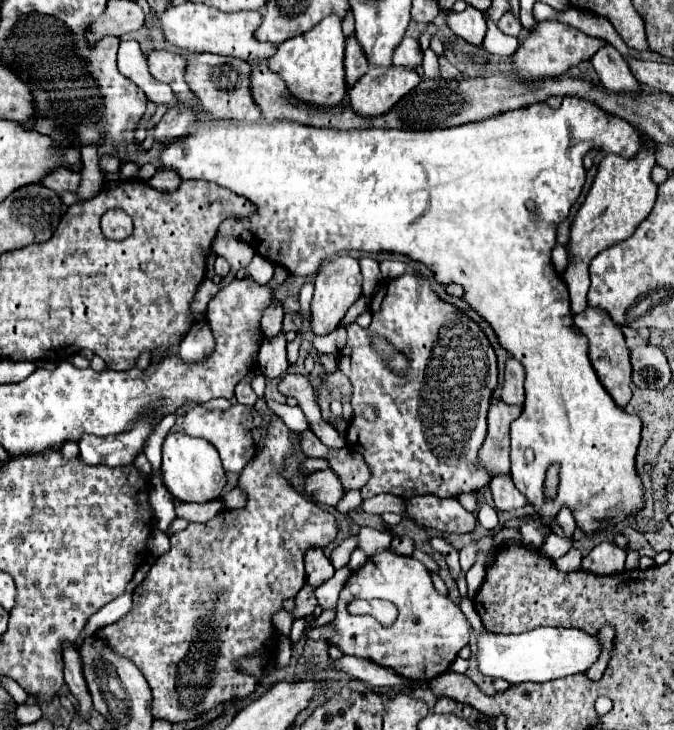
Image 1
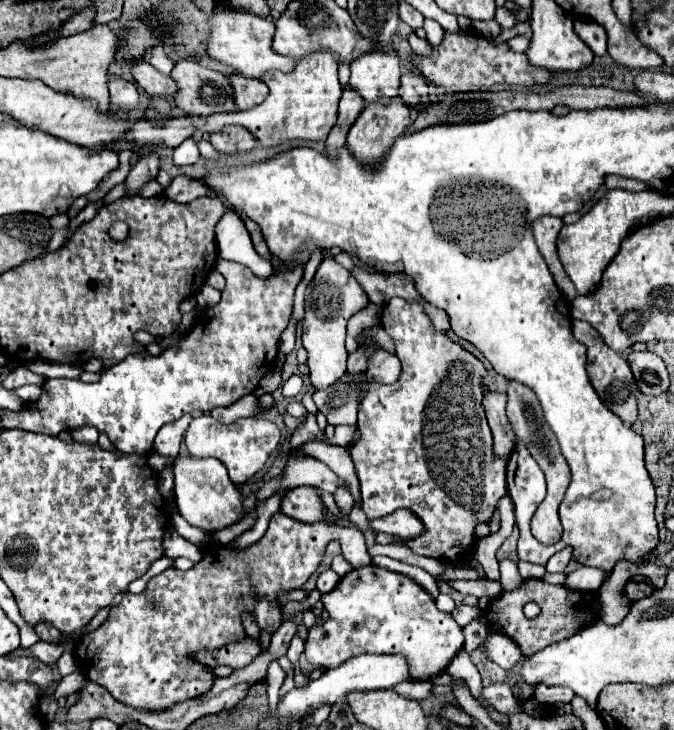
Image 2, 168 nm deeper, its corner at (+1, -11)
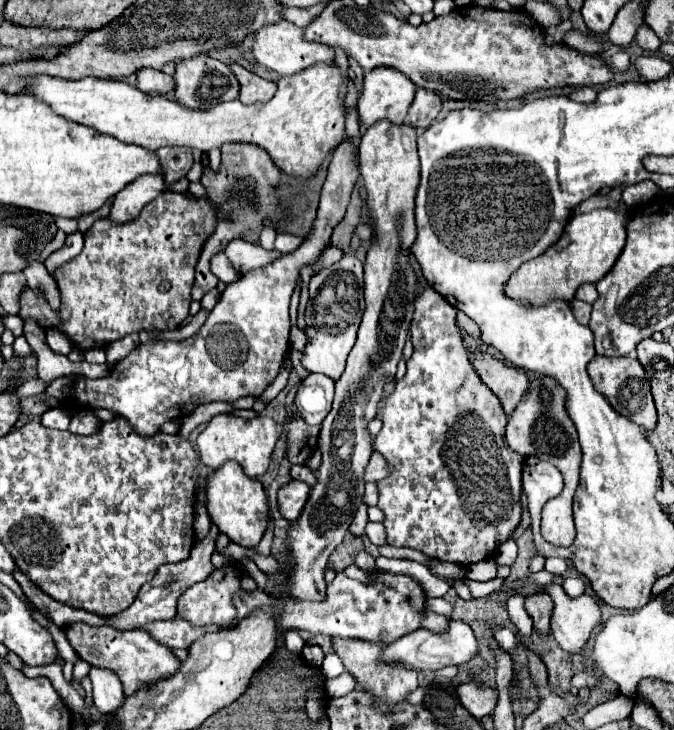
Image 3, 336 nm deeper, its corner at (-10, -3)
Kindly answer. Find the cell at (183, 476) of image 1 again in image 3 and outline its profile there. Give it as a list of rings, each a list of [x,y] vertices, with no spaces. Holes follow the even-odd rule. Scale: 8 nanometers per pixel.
[[[226,462],[220,470],[210,474],[206,496],[208,496],[210,518],[218,526],[218,530],[228,534],[228,538],[232,542],[236,542],[244,548],[256,548],[270,522],[268,500],[266,500],[262,484],[254,478],[248,478],[242,472],[240,464]]]

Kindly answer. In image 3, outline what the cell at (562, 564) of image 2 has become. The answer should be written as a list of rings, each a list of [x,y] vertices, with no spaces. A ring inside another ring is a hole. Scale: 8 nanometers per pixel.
[[[548,558],[544,570],[548,570],[550,574],[560,576],[560,574],[564,574],[564,570],[566,570],[566,560],[564,560],[564,558]]]

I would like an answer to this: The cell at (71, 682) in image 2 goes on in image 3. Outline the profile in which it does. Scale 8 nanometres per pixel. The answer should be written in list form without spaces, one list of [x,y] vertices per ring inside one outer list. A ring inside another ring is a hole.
[[[91,667],[88,676],[92,680],[96,708],[102,714],[118,710],[120,704],[122,704],[122,700],[124,700],[124,692],[122,692],[122,684],[120,684],[120,678],[116,676],[116,672]]]

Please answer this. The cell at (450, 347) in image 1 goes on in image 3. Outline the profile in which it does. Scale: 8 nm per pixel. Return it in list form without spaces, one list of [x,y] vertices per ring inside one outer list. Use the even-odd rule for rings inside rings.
[[[426,288],[416,298],[410,336],[414,354],[406,362],[408,372],[396,382],[394,392],[384,400],[380,418],[384,422],[374,440],[374,448],[392,464],[392,474],[378,482],[378,508],[384,512],[386,544],[414,548],[422,554],[470,566],[492,558],[502,542],[518,528],[522,518],[522,464],[524,458],[506,444],[506,414],[500,400],[486,388],[470,364],[470,354],[462,344],[456,324],[456,308],[434,288]]]

